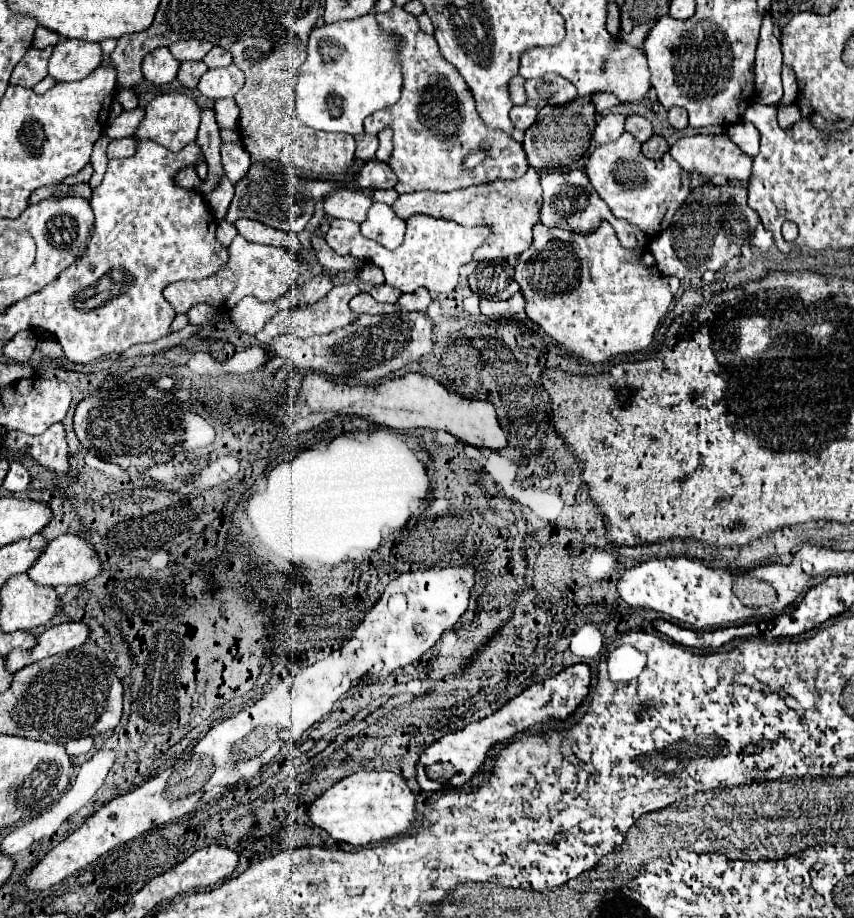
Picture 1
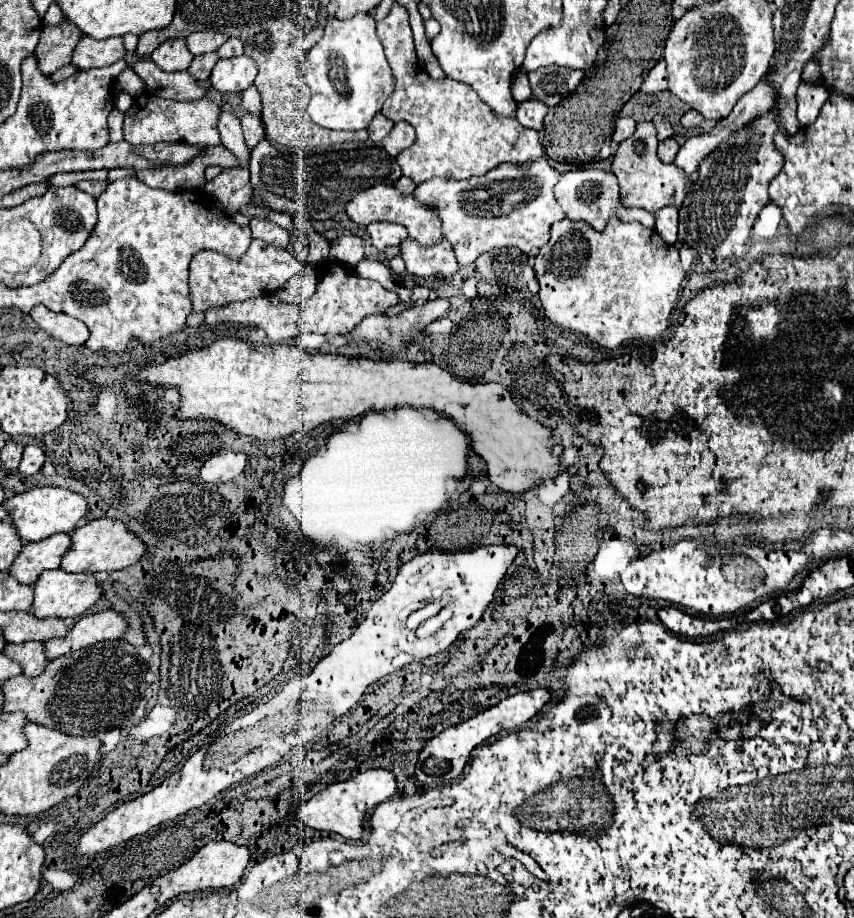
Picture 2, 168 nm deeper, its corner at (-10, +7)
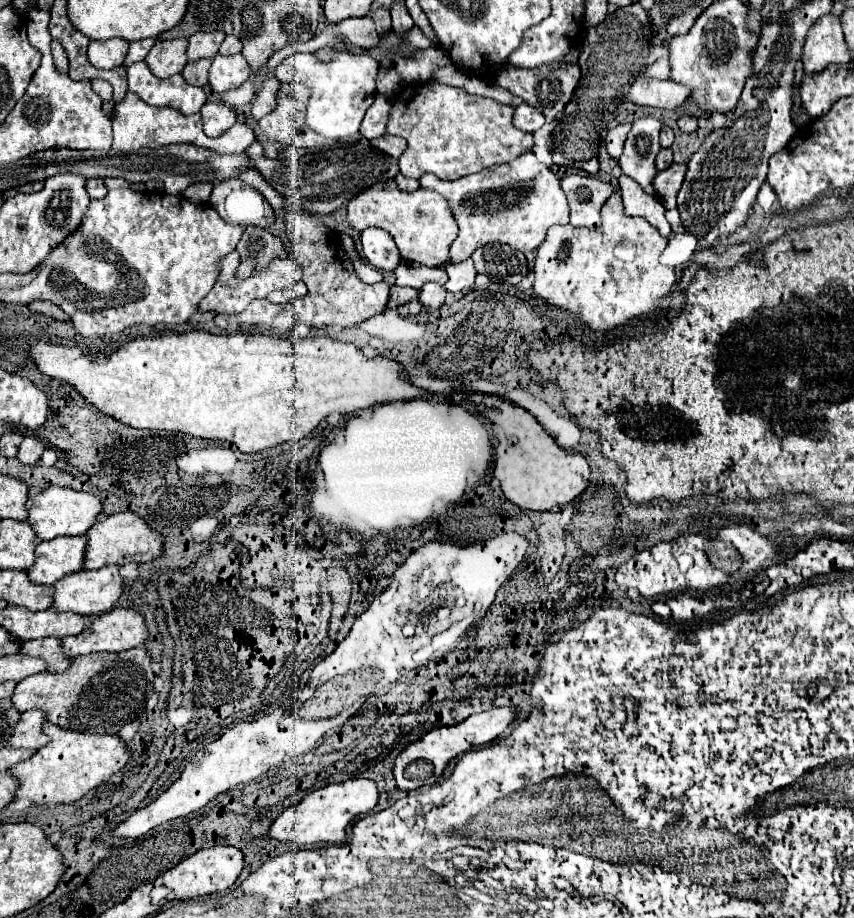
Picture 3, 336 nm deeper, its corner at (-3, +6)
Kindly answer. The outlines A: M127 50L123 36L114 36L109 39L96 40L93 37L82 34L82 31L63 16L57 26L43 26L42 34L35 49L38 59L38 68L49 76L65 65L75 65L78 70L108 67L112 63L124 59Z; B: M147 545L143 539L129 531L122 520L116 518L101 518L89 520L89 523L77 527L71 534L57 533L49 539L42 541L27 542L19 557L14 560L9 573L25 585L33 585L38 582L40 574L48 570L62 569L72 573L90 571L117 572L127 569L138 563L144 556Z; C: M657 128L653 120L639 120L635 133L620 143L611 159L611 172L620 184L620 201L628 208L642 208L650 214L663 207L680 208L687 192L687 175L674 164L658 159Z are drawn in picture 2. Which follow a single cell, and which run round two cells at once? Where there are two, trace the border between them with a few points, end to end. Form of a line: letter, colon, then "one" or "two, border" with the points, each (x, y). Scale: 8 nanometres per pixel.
A: two, border (83, 35), (73, 49), (71, 63)
B: two, border (71, 534), (71, 544), (61, 559), (61, 568)
C: one

